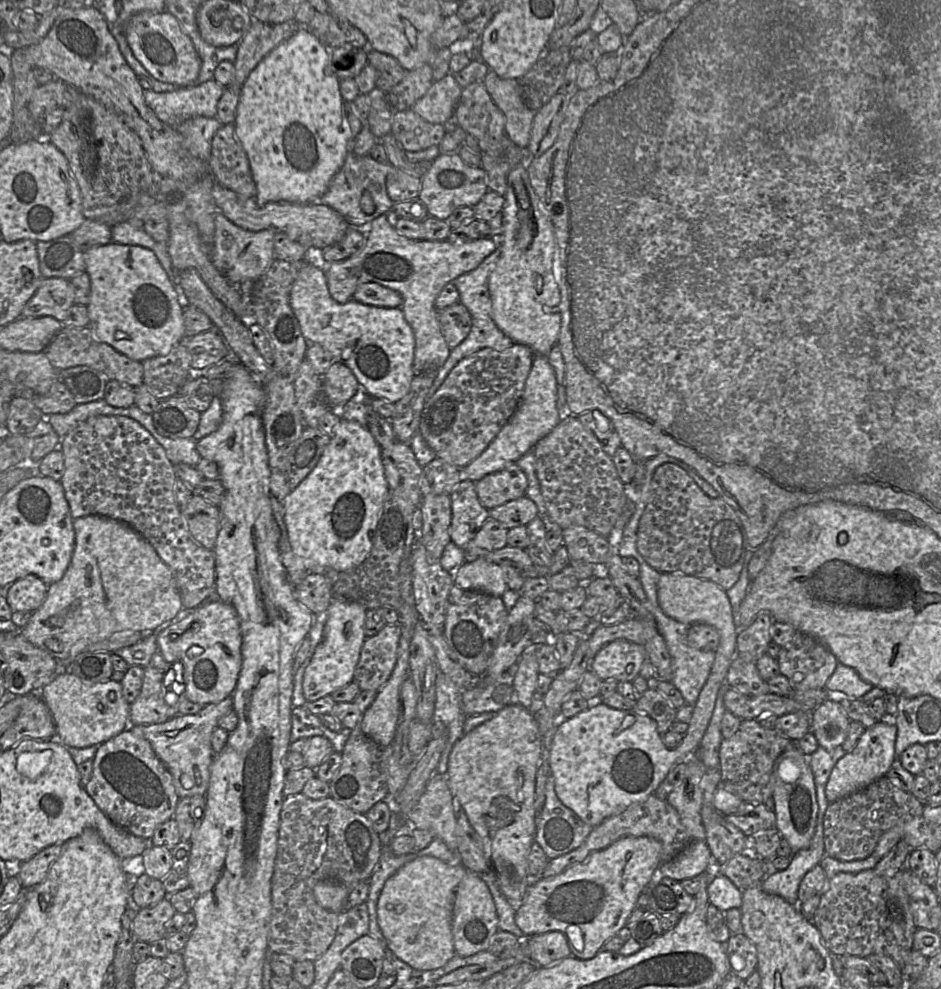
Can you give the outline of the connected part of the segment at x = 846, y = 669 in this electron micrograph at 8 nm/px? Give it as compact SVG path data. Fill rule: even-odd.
M838 662L836 669L830 676L824 688L845 693L848 699L860 699L868 705L872 700L880 698L880 695L868 696L868 692L874 686L861 679L859 674L851 667Z

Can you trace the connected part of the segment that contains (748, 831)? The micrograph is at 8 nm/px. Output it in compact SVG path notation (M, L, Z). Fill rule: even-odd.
M742 802L736 812L724 817L746 836L752 836L760 830L776 828L774 811L769 810L763 803Z

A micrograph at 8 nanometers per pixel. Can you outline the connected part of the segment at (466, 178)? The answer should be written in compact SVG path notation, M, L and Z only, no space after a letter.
M458 152L440 153L422 177L419 199L425 204L430 217L446 220L459 207L473 208L488 190L482 167L467 165Z

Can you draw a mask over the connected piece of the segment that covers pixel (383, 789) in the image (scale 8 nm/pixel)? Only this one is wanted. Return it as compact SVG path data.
M359 726L351 730L342 751L342 764L328 784L331 798L361 814L366 814L377 802L383 801L388 795L383 748L364 734Z

